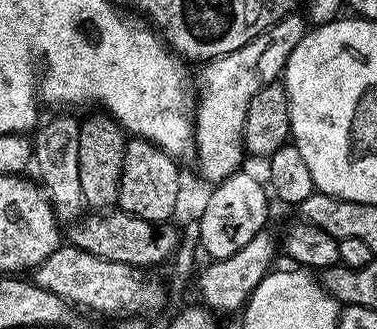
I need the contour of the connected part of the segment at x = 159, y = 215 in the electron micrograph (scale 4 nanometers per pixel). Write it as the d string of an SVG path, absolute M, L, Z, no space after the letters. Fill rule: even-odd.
M128 139L121 170L121 182L119 183L118 207L129 215L142 220L170 221L167 219L176 215L177 190L181 183L179 168L175 164L178 163L170 154L163 152L148 140Z

